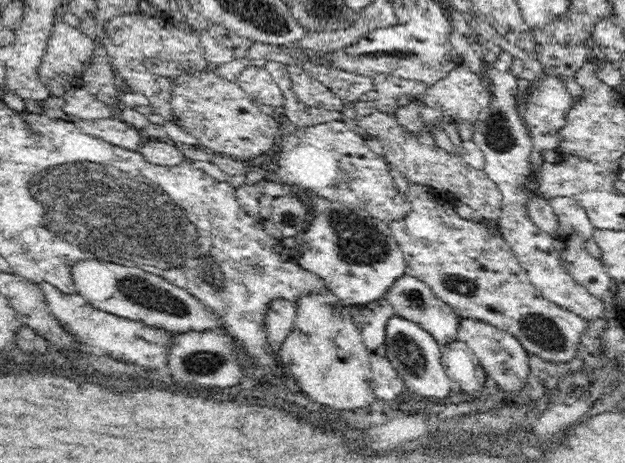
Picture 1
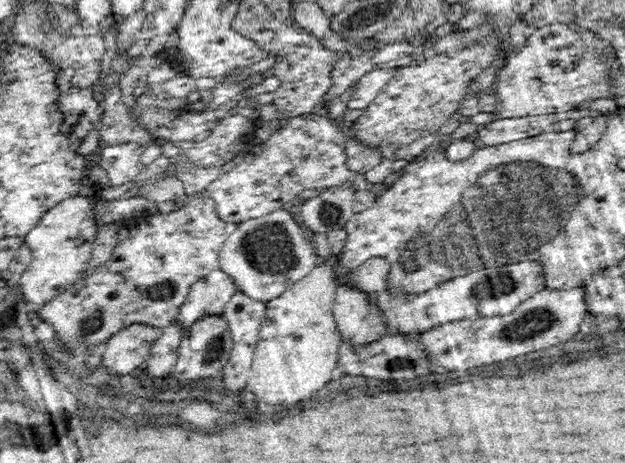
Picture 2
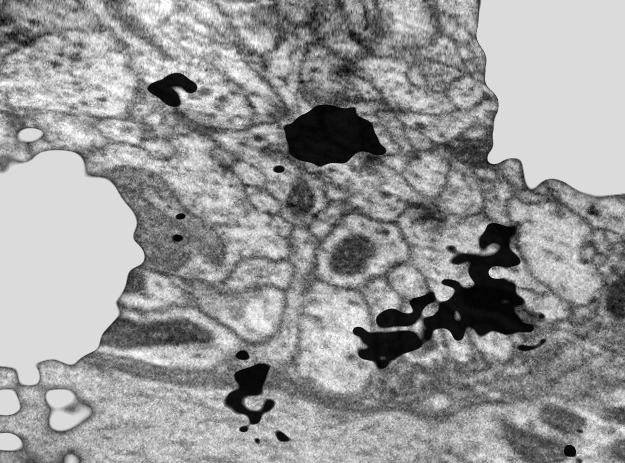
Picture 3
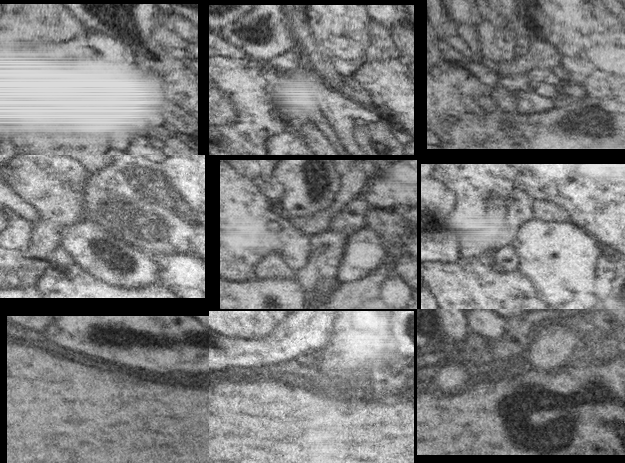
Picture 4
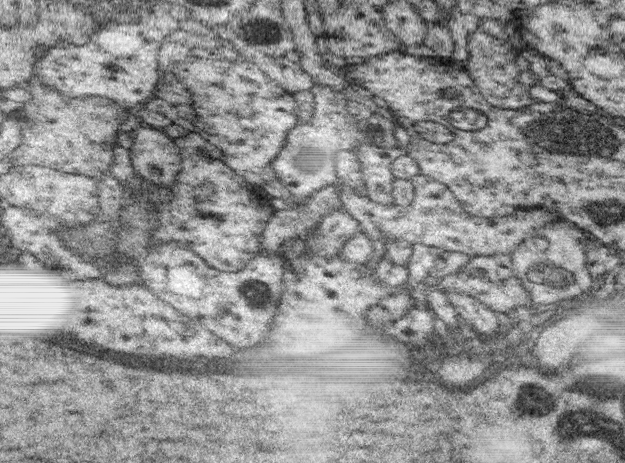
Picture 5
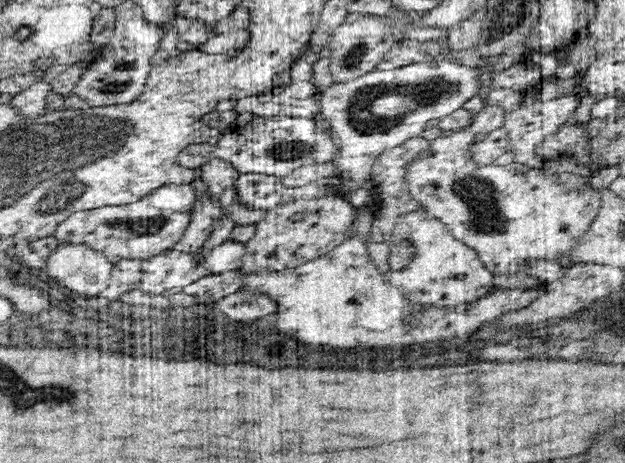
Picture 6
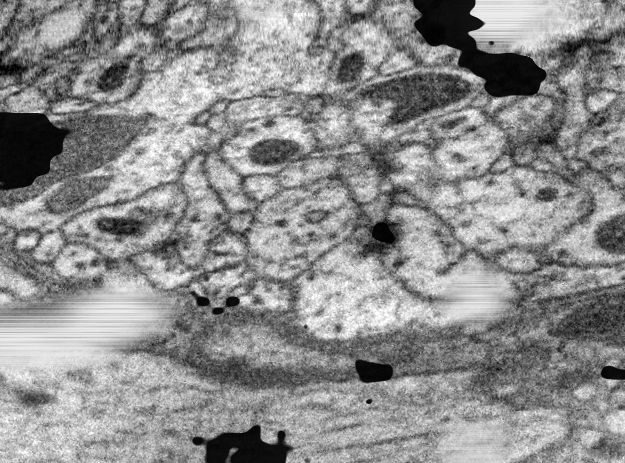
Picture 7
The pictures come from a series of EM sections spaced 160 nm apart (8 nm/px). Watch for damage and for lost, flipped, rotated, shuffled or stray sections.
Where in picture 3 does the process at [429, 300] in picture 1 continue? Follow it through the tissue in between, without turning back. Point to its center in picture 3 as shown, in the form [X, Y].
[408, 281]

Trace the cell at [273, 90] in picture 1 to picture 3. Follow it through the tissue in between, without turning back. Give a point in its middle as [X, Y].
[267, 107]

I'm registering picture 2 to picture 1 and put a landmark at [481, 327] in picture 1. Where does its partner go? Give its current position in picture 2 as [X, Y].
[143, 327]

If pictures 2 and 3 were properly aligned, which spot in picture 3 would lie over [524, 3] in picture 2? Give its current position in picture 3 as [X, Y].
[100, 3]

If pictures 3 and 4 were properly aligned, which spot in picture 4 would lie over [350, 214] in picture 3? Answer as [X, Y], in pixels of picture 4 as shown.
[361, 219]

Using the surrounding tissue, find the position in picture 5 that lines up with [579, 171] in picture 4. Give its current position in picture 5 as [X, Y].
[575, 162]

